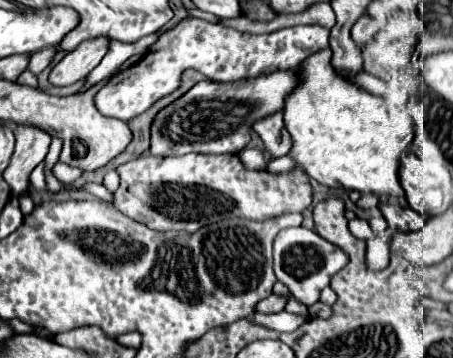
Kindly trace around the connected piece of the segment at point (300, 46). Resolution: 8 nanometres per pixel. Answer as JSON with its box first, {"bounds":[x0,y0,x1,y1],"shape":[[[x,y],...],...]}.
{"bounds":[96,18,330,122],"shape":[[[184,18],[172,30],[164,32],[142,56],[142,60],[134,64],[134,68],[114,76],[96,94],[96,106],[102,114],[126,122],[148,110],[158,98],[176,90],[180,86],[180,74],[186,68],[194,68],[204,74],[204,78],[214,82],[256,78],[262,74],[296,68],[310,54],[328,46],[328,34],[330,30],[322,26],[292,26],[272,34],[254,36],[200,18]]]}

